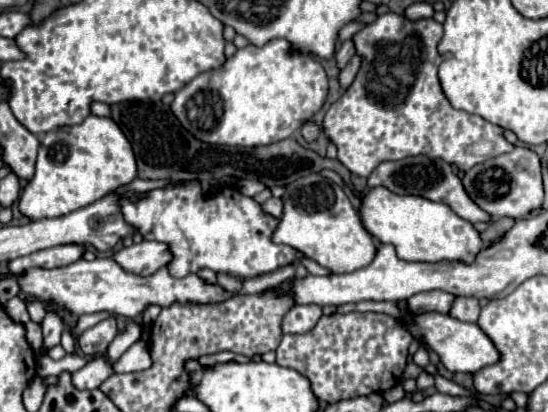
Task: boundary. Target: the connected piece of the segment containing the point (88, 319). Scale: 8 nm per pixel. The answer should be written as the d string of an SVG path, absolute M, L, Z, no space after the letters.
M100 312L95 314L84 314L78 317L78 323L76 327L72 330L73 335L80 335L86 329L96 325L100 321L107 319L110 316L115 316L112 313Z

